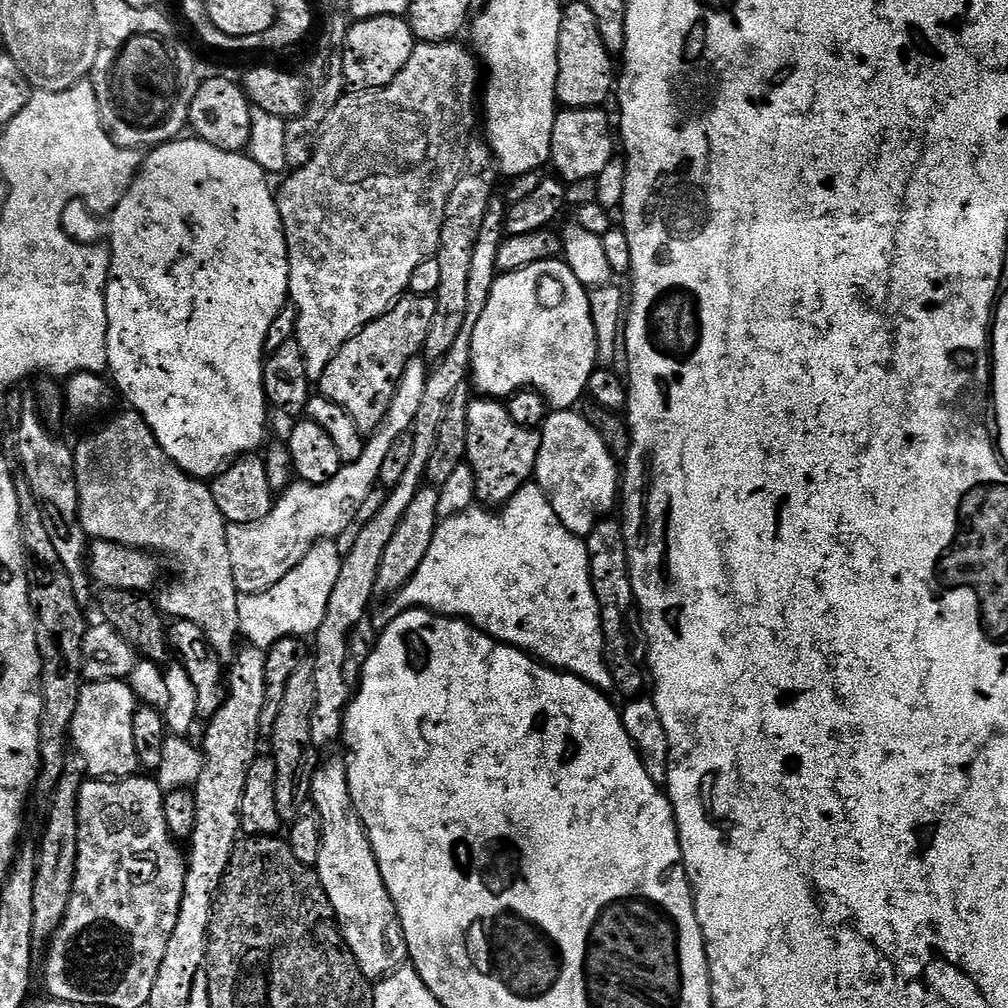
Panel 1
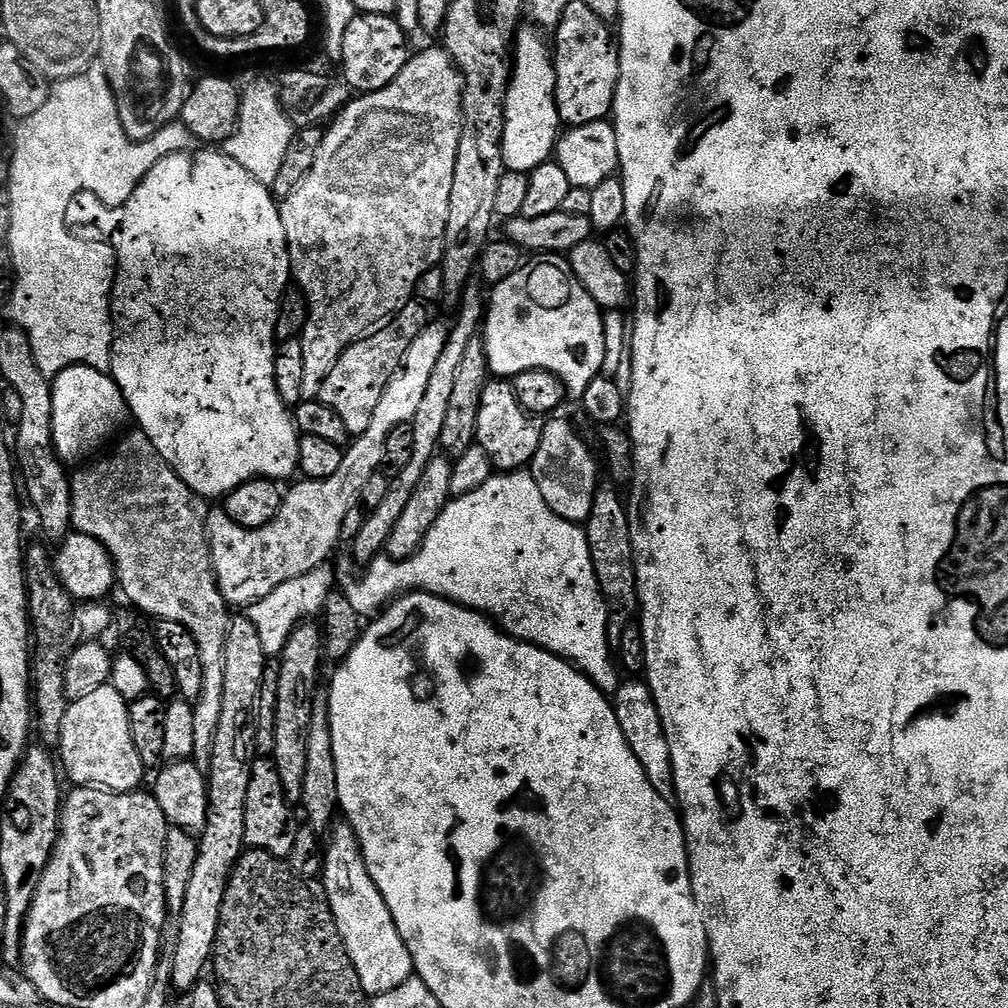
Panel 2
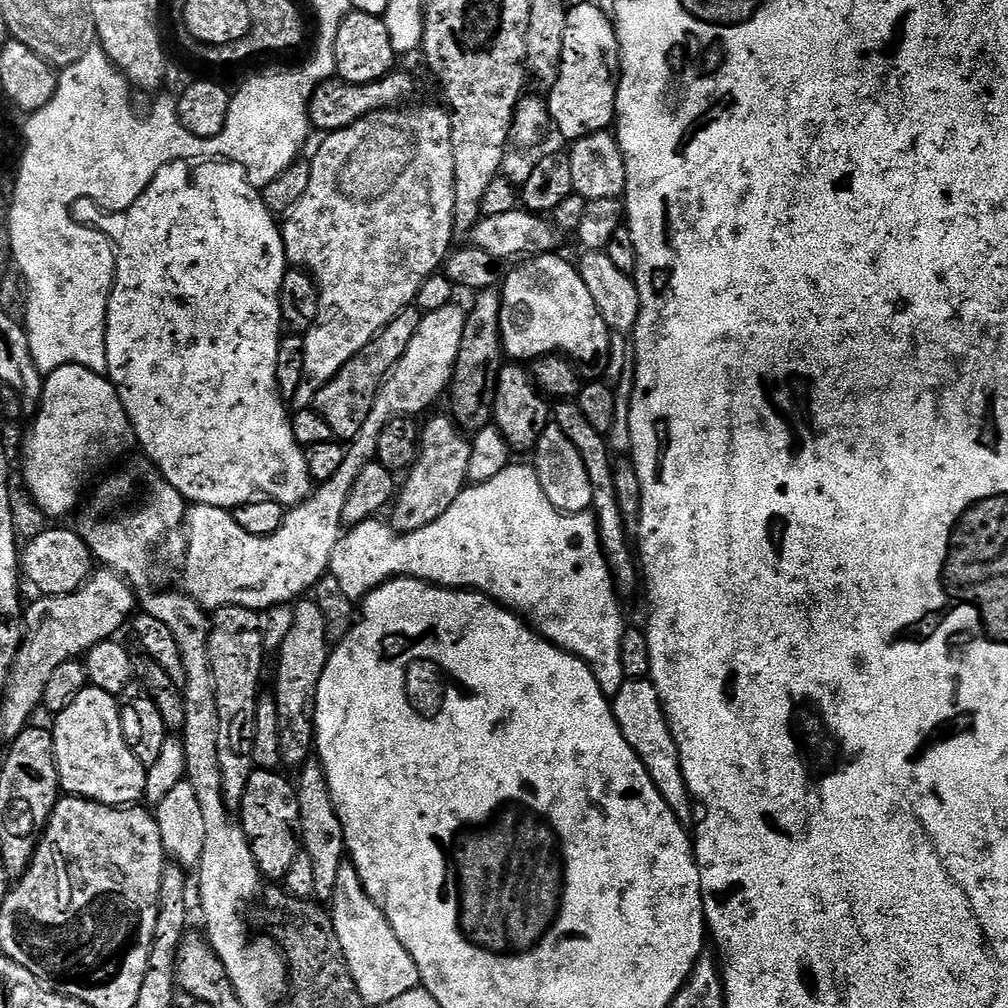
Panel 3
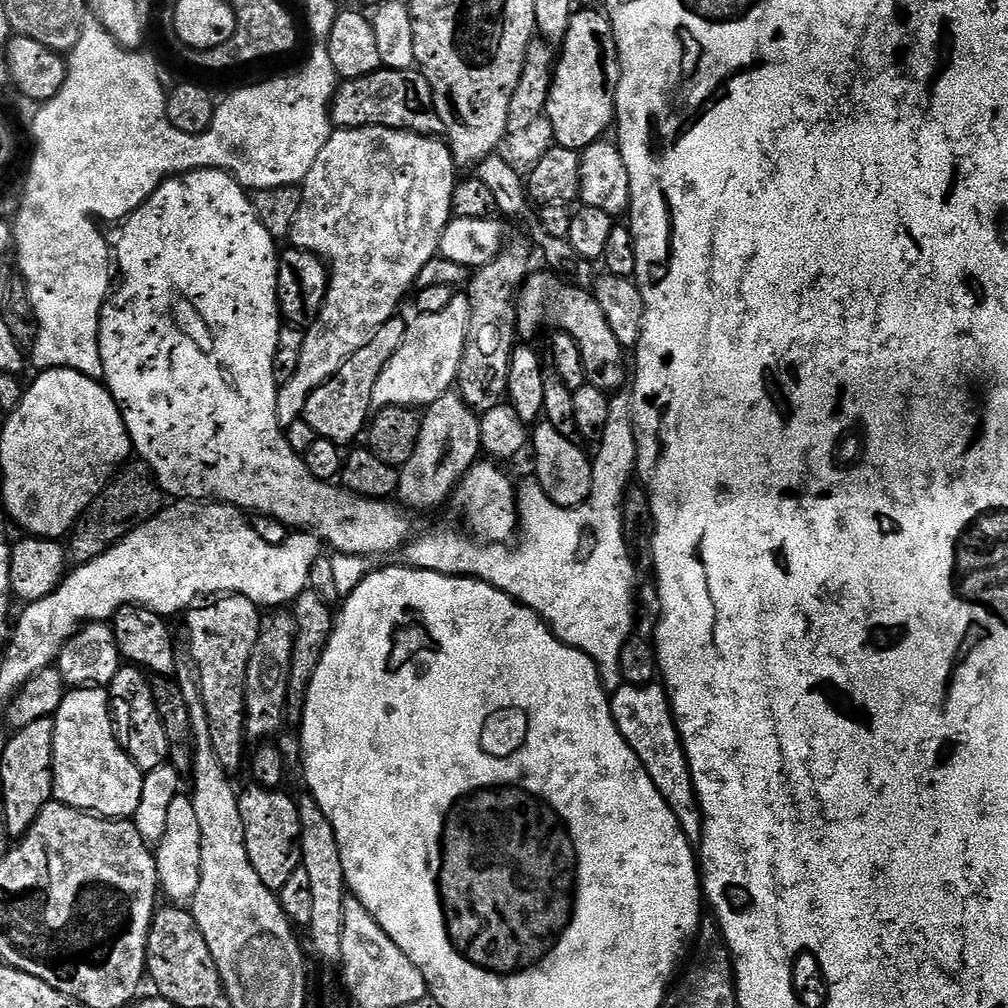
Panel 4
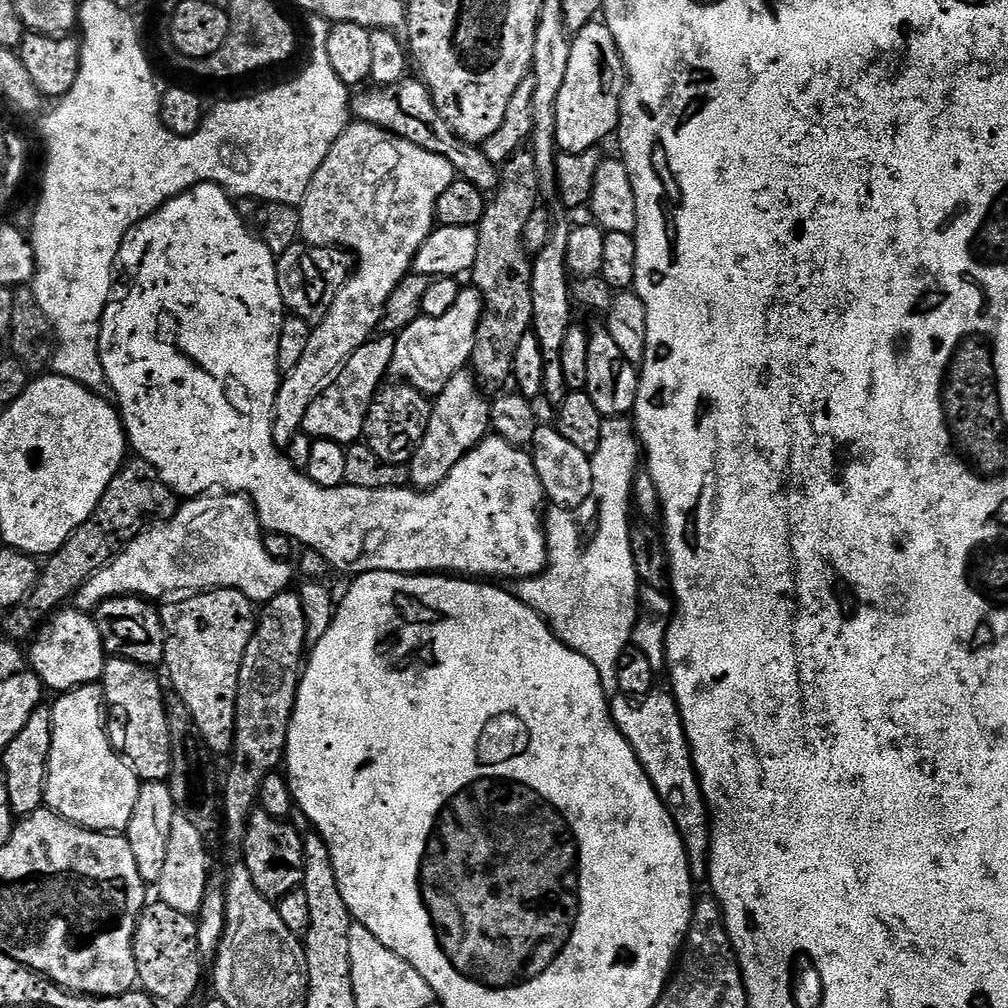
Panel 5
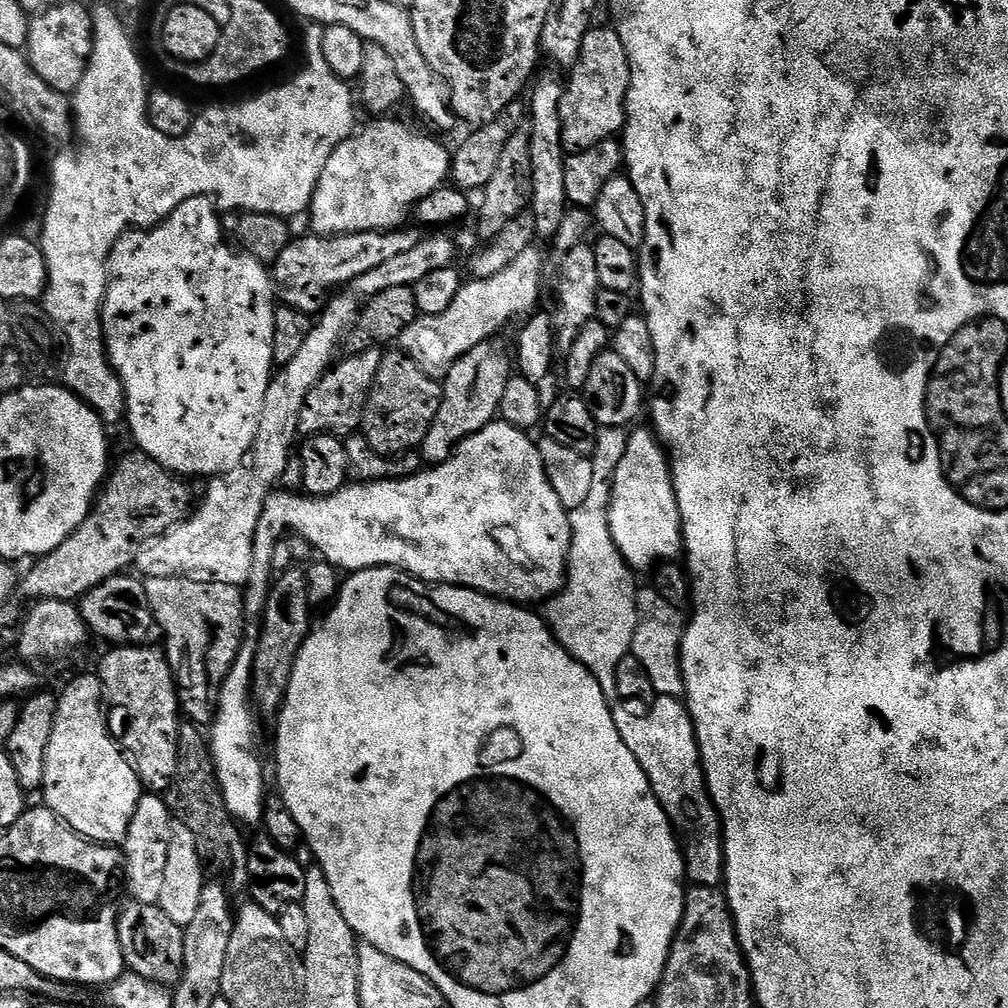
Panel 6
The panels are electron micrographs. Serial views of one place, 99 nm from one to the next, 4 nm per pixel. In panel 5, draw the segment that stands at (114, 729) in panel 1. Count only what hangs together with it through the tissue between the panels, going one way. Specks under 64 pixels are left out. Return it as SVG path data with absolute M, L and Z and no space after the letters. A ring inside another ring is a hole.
M99 683L84 684L73 692L57 695L55 699L56 704L51 705L54 734L48 759L48 781L44 791L47 807L83 828L92 828L95 832L123 833L130 822L130 814L134 814L134 802L138 802L142 781L118 751L113 737L108 735L103 687Z

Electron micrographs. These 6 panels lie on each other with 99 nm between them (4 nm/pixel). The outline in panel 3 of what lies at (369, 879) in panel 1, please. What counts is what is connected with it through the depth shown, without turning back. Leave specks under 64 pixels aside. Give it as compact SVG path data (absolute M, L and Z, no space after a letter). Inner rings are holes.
M351 862L344 863L338 870L338 882L334 882L330 901L330 915L338 942L342 942L342 954L346 954L354 986L358 986L358 994L362 994L365 1005L383 1006L417 988L420 975L414 958L410 958L406 946L398 942L398 934L394 934L386 914L373 902L370 894L366 894L362 878L358 878L358 870Z

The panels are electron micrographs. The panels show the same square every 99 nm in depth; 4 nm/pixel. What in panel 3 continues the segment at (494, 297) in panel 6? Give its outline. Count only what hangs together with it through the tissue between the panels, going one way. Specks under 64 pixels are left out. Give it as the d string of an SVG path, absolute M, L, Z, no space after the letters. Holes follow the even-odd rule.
M453 302L442 306L442 310L434 310L421 315L418 330L414 330L414 338L410 338L410 346L406 346L406 354L398 358L398 362L392 367L392 373L384 379L384 385L380 387L374 398L374 406L370 410L370 418L366 418L366 426L362 426L362 430L358 430L358 434L347 445L346 464L349 469L355 470L376 460L378 434L382 434L382 430L392 419L396 416L419 417L419 412L426 411L443 392L445 395L449 391L452 371L458 358L458 346L462 342L462 330L466 326L465 309L463 307L460 309L458 304Z

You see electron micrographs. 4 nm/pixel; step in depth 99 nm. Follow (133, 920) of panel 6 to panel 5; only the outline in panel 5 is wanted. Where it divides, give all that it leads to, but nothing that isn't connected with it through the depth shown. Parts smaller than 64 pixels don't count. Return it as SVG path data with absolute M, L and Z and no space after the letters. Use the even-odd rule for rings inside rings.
M161 900L145 905L135 930L134 958L137 981L154 1000L184 1006L197 994L204 963L197 936L197 924L193 917L182 914Z

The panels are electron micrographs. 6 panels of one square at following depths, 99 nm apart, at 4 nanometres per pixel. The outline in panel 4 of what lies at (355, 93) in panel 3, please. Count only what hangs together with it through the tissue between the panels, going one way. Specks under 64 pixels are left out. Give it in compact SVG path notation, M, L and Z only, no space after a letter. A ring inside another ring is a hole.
M381 67L366 78L343 81L332 99L332 122L341 128L397 128L419 136L439 137L443 133L442 118L434 106L430 82L419 70L394 70Z

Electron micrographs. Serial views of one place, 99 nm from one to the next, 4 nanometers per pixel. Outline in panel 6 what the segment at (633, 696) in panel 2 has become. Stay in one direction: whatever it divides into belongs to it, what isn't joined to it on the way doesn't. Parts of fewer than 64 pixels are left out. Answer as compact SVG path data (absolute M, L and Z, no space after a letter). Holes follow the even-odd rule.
M656 696L651 701L650 707L652 709L645 716L635 716L634 713L628 712L627 703L617 703L612 708L612 717L618 726L618 734L622 742L626 742L630 754L634 754L634 758L648 775L652 793L658 798L662 810L668 816L668 821L672 823L673 829L682 841L687 879L693 885L705 884L711 888L717 887L724 879L722 825L712 797L708 795L708 783L704 777L704 765L700 758L700 747L696 741L696 728L692 724L692 716L687 707L674 696Z

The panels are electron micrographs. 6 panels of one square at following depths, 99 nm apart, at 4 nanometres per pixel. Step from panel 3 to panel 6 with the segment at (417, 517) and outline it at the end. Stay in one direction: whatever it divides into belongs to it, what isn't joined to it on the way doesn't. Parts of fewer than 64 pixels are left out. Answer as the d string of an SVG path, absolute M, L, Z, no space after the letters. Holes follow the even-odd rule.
M490 339L474 346L474 350L454 362L448 375L444 377L444 401L438 410L438 418L434 418L423 444L418 449L429 465L443 464L465 438L473 436L497 419L502 393L506 390L508 377L514 372L514 360L509 349L507 352L502 345L496 343L495 339Z

